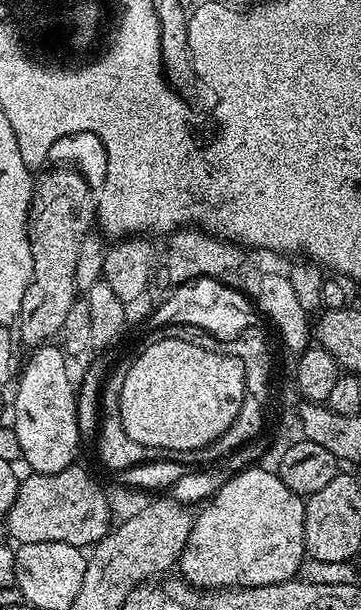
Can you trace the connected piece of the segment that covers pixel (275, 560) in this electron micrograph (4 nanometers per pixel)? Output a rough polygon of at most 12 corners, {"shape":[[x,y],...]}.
{"shape":[[258,464],[197,511],[178,557],[201,591],[289,582],[303,495]]}

